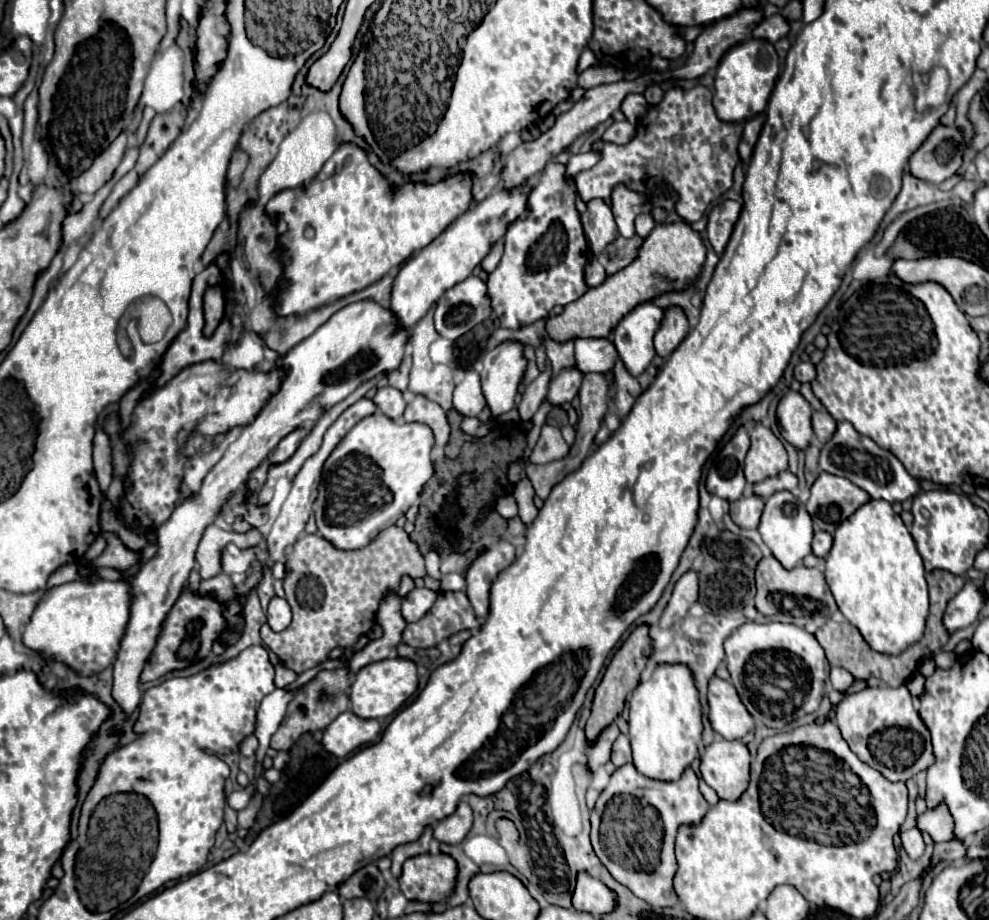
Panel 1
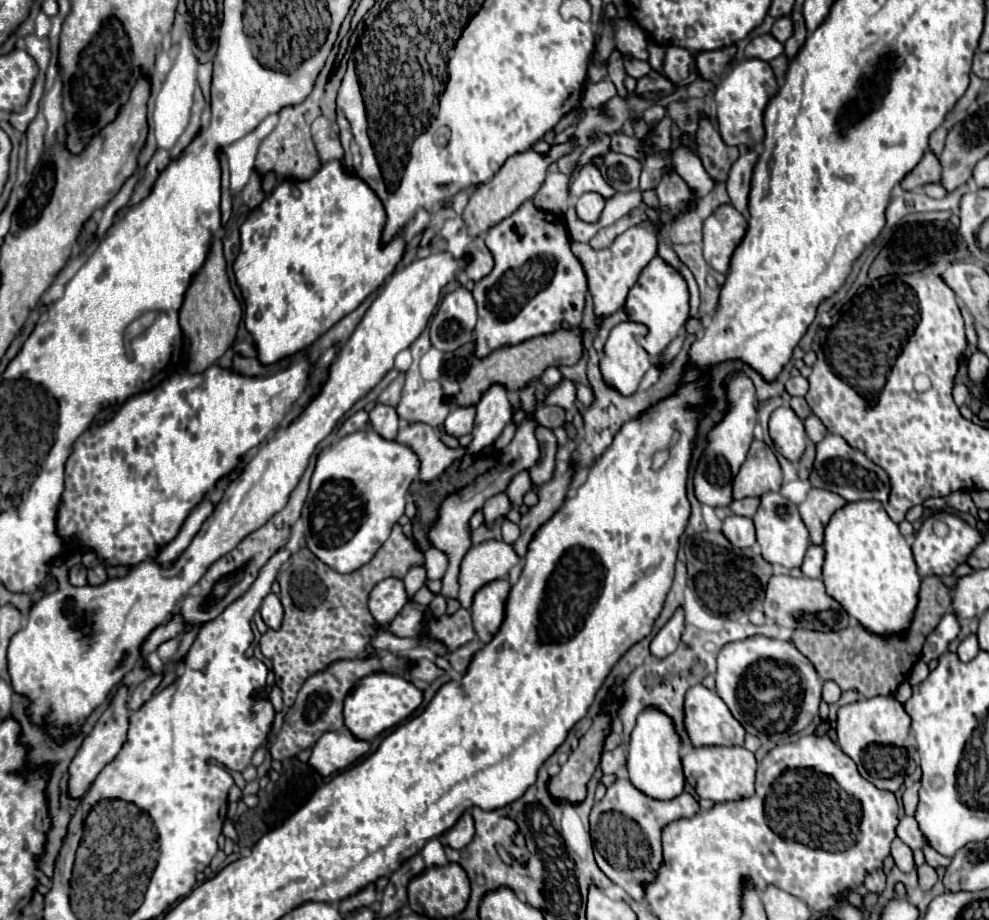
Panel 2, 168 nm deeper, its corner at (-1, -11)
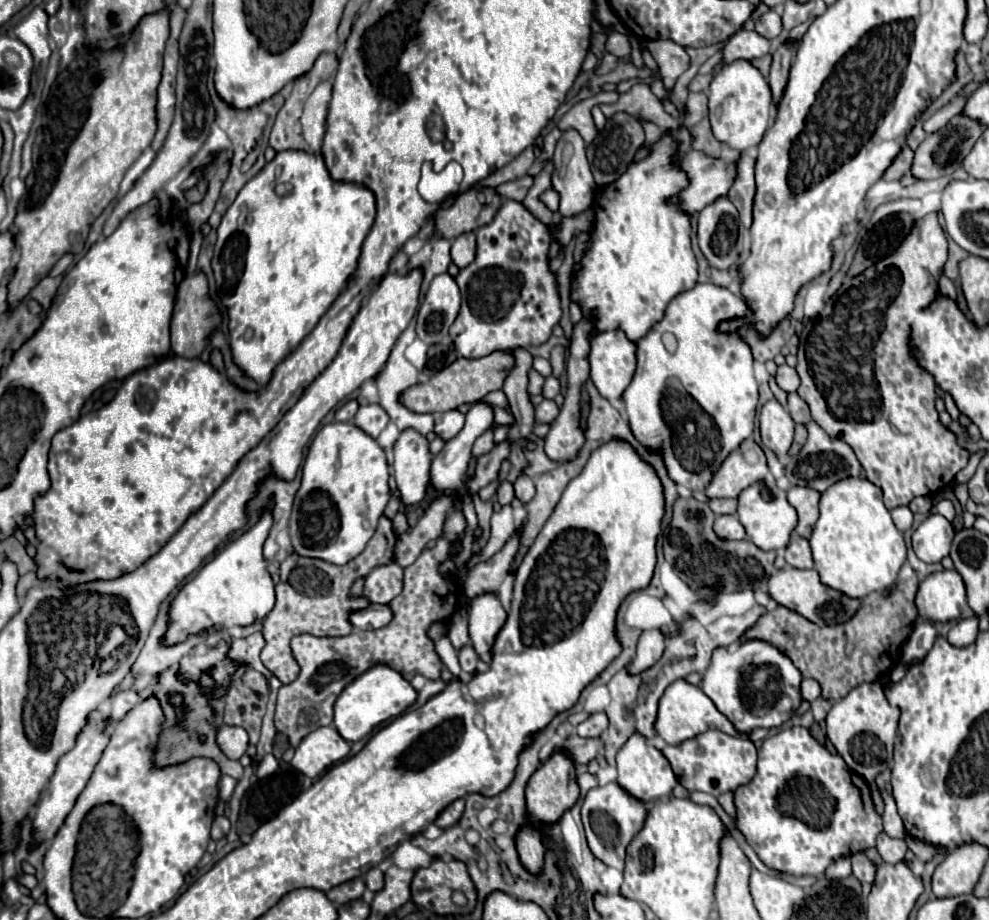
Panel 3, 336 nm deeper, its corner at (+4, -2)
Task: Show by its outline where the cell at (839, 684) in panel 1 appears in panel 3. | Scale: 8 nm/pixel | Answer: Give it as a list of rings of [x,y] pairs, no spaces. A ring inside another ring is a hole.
[[[813,678],[803,680],[803,682],[801,682],[801,694],[803,694],[803,698],[805,698],[805,700],[813,702],[815,698],[819,698],[819,696],[821,696],[821,686],[819,686],[819,682],[815,682]]]

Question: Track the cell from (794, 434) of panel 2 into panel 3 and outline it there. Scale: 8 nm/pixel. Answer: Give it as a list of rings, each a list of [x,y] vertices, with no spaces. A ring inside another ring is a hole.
[[[773,398],[761,408],[761,440],[767,448],[771,448],[779,460],[787,460],[789,446],[793,444],[793,428],[795,422],[789,412]]]

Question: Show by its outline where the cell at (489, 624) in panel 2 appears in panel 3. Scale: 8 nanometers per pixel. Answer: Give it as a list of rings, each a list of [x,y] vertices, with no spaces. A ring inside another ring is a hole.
[[[483,592],[469,602],[469,638],[483,662],[491,660],[491,646],[505,624],[507,612],[495,592]]]

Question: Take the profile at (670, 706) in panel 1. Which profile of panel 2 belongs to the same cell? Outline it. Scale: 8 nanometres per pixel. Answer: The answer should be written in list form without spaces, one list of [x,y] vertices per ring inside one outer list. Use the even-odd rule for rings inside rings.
[[[642,711],[630,737],[628,747],[628,775],[630,783],[652,799],[674,799],[684,791],[684,773],[680,767],[680,737],[674,731],[672,719],[660,711]]]

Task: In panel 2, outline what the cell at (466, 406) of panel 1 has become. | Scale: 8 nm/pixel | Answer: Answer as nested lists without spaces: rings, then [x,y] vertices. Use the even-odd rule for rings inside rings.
[[[452,407],[444,421],[444,431],[452,437],[468,435],[474,427],[474,413],[474,407]]]

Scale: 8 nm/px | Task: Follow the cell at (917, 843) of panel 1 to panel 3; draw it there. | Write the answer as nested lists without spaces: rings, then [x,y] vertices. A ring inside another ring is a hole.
[[[881,832],[877,836],[877,850],[885,862],[895,864],[895,862],[901,862],[905,858],[907,844],[905,844],[905,840],[895,840],[895,838],[887,836],[885,832]]]

